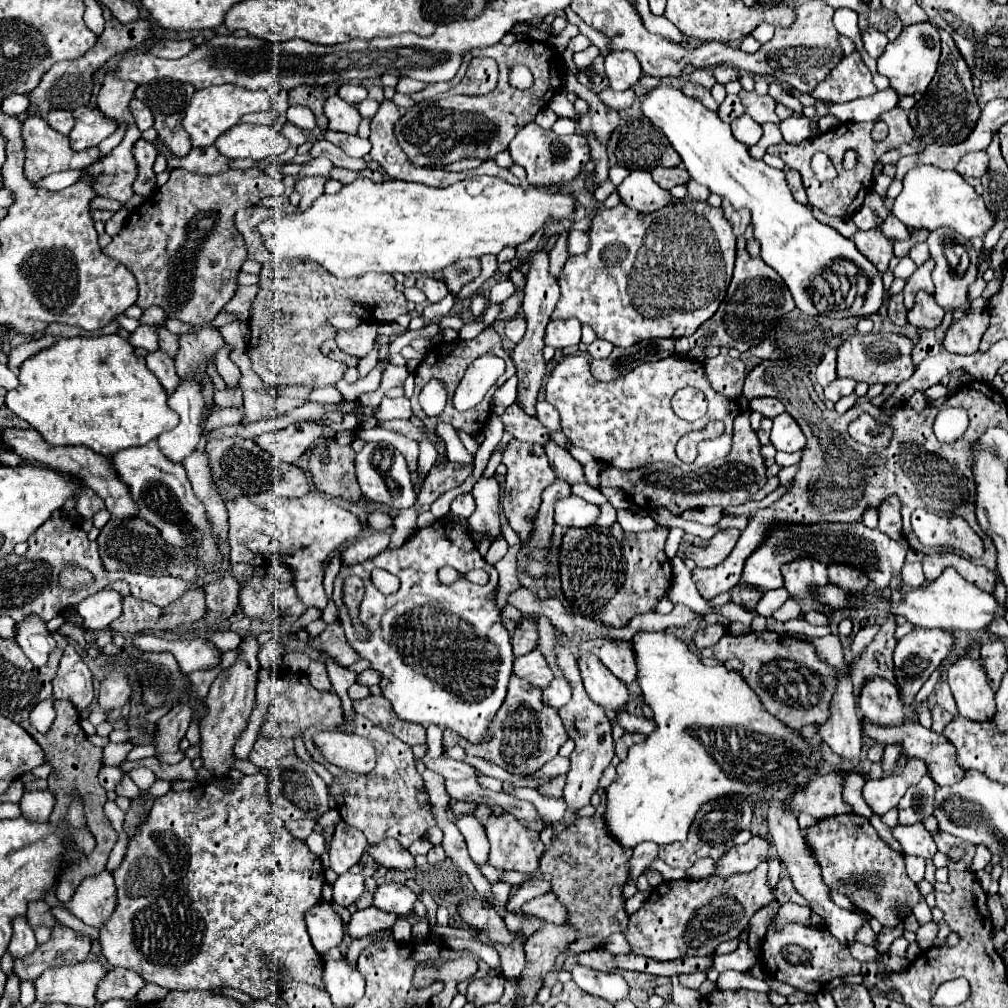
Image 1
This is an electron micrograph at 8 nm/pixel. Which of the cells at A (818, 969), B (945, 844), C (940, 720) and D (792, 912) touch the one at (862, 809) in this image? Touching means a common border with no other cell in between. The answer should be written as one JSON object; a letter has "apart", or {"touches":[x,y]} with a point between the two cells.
{"A":"apart","B":"apart","C":"apart","D":"apart"}

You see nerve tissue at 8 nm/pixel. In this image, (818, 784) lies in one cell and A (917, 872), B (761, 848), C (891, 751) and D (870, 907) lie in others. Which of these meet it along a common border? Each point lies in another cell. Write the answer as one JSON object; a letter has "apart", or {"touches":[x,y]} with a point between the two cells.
{"A":"apart","B":"apart","C":"apart","D":{"touches":[834,815]}}

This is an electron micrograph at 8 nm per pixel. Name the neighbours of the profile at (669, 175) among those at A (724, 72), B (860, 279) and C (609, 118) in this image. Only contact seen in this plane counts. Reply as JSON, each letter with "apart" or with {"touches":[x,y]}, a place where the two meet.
{"A":"apart","B":{"touches":[687,170]},"C":"apart"}

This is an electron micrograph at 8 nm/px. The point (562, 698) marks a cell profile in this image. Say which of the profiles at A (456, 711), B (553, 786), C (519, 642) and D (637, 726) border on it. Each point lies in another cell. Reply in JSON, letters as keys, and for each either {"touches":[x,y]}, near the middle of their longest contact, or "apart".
{"A":"apart","B":"apart","C":"apart","D":"apart"}

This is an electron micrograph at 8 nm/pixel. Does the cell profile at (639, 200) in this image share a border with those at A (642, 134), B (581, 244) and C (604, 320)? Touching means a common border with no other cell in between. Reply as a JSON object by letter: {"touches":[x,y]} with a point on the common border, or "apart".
{"A":{"touches":[641,169]},"B":"apart","C":{"touches":[648,213]}}

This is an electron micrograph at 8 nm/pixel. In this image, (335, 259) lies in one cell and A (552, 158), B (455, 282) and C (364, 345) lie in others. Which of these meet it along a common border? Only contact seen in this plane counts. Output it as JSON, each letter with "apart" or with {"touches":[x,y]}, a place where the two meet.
{"A":{"touches":[545,185]},"B":{"touches":[457,261]},"C":"apart"}

